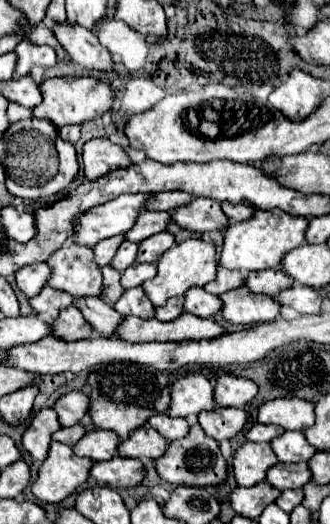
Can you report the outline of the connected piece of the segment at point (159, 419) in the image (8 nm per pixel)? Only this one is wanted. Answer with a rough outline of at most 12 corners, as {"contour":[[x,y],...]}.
{"contour":[[166,413],[148,419],[168,441],[188,433],[186,419],[172,419]]}

